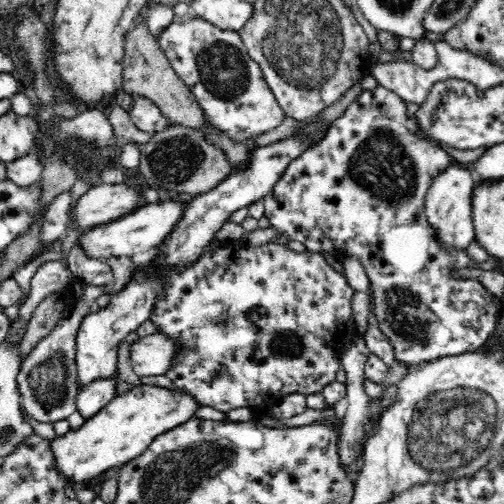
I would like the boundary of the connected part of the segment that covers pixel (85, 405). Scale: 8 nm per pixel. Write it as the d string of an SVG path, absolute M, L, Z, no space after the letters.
M111 377L84 386L75 396L75 411L85 421L90 420L117 395L114 391L117 381L119 381L117 378Z

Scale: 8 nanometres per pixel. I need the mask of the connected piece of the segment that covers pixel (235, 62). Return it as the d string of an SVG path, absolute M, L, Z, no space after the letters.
M198 17L170 25L158 43L216 130L224 131L232 139L247 141L282 124L284 111L268 89L259 64L250 58L238 32L220 31Z

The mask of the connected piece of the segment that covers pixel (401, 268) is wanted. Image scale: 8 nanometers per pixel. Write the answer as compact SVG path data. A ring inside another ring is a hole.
M378 85L374 92L365 91L356 101L351 103L344 111L341 117L335 119L322 142L314 148L306 149L296 158L293 158L282 171L282 174L275 180L271 186L271 191L267 192L261 199L263 200L264 214L270 220L271 225L279 231L279 234L287 234L292 240L304 242L306 249L314 252L328 251L338 258L342 259L346 255L354 255L358 260L362 261L362 265L366 267L368 279L370 279L370 296L374 302L374 311L376 311L376 319L380 329L388 336L388 340L394 347L395 358L404 361L404 363L420 363L432 362L440 357L460 355L468 352L475 352L483 346L486 338L494 330L497 320L496 297L492 295L482 283L471 280L450 279L448 271L453 268L472 266L472 261L466 256L465 250L456 250L456 252L444 252L437 247L435 236L432 229L428 227L426 215L424 212L424 197L432 184L434 177L440 172L444 172L450 164L455 166L463 166L466 170L473 172L474 161L460 162L452 157L450 152L445 149L438 148L432 143L422 140L418 136L414 136L407 128L408 118L406 115L406 107L404 101L395 93L386 91L386 89Z

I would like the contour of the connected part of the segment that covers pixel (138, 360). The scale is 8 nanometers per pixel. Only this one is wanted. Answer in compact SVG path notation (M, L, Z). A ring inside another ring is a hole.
M154 333L139 337L128 345L128 360L139 377L158 376L169 369L176 349L175 342L163 334Z

